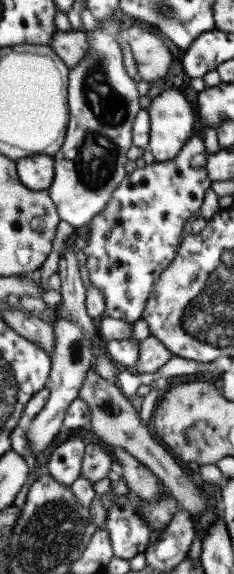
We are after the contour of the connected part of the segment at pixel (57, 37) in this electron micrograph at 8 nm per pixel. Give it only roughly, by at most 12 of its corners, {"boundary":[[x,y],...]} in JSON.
{"boundary":[[85,30],[56,31],[50,46],[70,69],[92,52]]}

